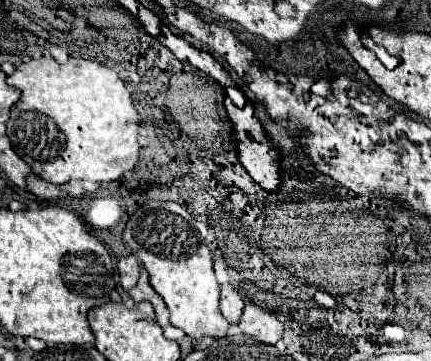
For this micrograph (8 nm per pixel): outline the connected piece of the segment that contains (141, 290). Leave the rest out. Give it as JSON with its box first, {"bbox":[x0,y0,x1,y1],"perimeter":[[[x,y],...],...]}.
{"bbox":[128,267,170,327],"perimeter":[[[140,267],[140,279],[138,279],[138,285],[136,285],[134,289],[130,289],[128,295],[130,295],[136,303],[142,303],[142,301],[152,303],[152,307],[154,307],[154,311],[156,311],[156,317],[158,317],[158,325],[160,325],[160,327],[170,325],[170,321],[168,321],[168,309],[166,309],[162,297],[152,289],[148,271],[146,271],[144,267]]]}

